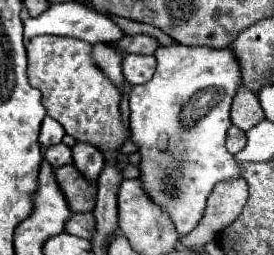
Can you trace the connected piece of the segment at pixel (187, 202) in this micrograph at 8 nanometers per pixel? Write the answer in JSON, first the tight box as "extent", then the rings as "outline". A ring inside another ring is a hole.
{"extent":[129,44,241,236],"outline":[[[171,44],[171,46],[161,46],[157,52],[157,72],[155,76],[151,78],[151,82],[143,84],[143,86],[133,86],[131,92],[129,92],[129,106],[131,106],[131,140],[139,146],[139,152],[141,152],[141,182],[143,182],[143,188],[147,190],[147,194],[153,198],[155,204],[163,206],[167,210],[167,214],[171,216],[171,220],[175,222],[175,228],[179,232],[179,236],[185,236],[189,234],[203,218],[205,214],[205,202],[207,202],[207,196],[211,194],[213,186],[221,180],[231,180],[235,176],[241,176],[241,164],[235,162],[233,154],[227,152],[225,148],[225,132],[227,128],[231,126],[231,118],[229,118],[229,110],[231,110],[231,100],[237,92],[237,88],[241,86],[241,68],[239,68],[239,62],[233,54],[231,48],[223,48],[223,50],[215,50],[215,48],[207,48],[207,46],[181,46],[181,44]]]}

